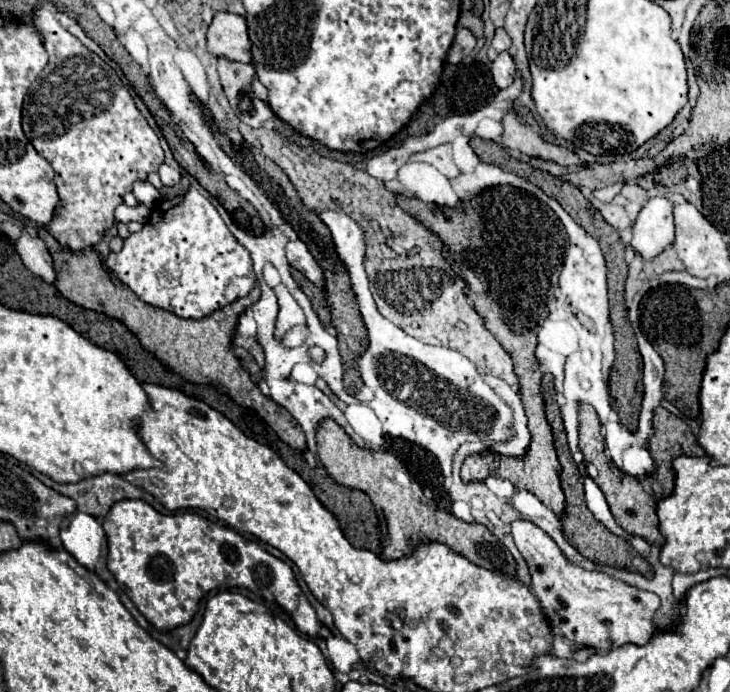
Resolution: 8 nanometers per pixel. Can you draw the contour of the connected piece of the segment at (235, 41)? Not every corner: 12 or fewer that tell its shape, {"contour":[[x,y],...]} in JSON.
{"contour":[[217,13],[207,31],[215,57],[249,63],[245,19]]}

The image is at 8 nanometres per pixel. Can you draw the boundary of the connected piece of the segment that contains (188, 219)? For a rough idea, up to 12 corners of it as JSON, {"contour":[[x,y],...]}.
{"contour":[[191,187],[107,267],[141,301],[203,319],[249,295],[249,251]]}

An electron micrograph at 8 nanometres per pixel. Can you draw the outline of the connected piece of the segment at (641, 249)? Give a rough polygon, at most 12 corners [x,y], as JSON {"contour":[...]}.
{"contour":[[649,199],[631,247],[653,261],[673,245],[673,205]]}

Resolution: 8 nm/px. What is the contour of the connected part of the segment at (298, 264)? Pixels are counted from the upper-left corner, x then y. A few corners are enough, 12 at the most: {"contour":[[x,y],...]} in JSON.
{"contour":[[303,241],[287,243],[287,261],[315,287],[325,291],[325,277]]}

